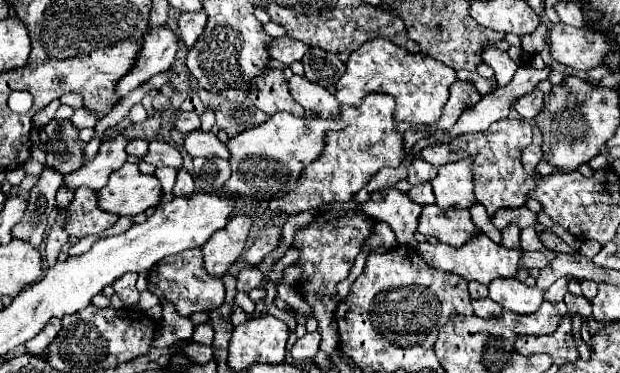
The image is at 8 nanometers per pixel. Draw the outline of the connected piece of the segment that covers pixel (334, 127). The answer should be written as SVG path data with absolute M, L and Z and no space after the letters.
M284 112L270 116L264 124L254 126L252 130L244 130L228 142L228 148L232 152L232 176L226 182L226 190L232 196L246 196L256 200L270 200L288 194L296 186L304 168L322 154L326 146L326 134L344 130L346 126L348 124L344 120L296 118Z

